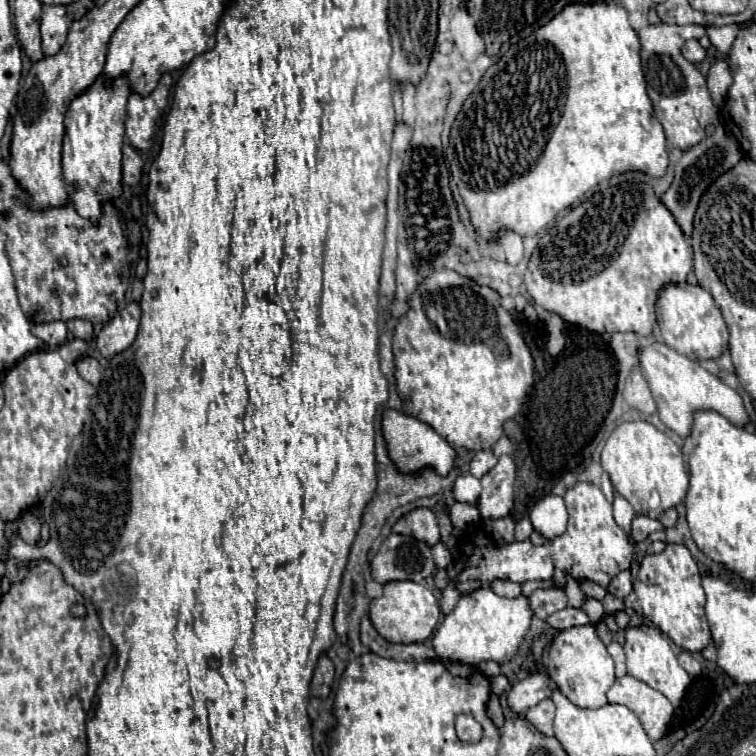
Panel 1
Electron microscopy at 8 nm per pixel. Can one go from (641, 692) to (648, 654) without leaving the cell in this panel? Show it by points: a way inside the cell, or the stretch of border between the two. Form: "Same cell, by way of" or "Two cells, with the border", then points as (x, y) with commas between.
Two cells, with the border (628, 674), (663, 693), (671, 701), (673, 707), (676, 708)

